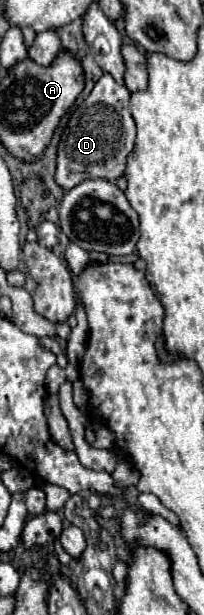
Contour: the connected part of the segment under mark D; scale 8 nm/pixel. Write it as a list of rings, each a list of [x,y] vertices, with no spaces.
[[[103,73],[83,101],[83,107],[73,113],[57,147],[55,183],[63,191],[71,191],[85,179],[105,179],[115,183],[115,179],[123,175],[127,157],[135,147],[135,123],[129,111],[129,97],[131,93],[125,85],[119,85],[109,73]]]

